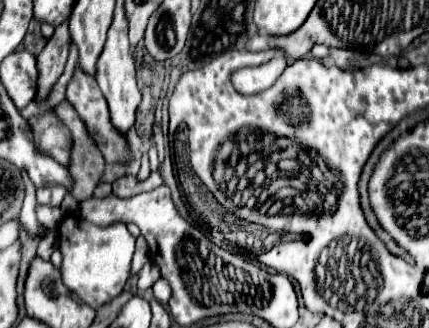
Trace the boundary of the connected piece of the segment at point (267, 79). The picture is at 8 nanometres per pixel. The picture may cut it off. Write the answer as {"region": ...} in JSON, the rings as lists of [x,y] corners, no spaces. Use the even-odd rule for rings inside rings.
{"region":[[[275,55],[271,61],[257,67],[241,67],[231,73],[231,83],[241,95],[257,95],[269,89],[283,73],[287,61],[283,55]]]}

